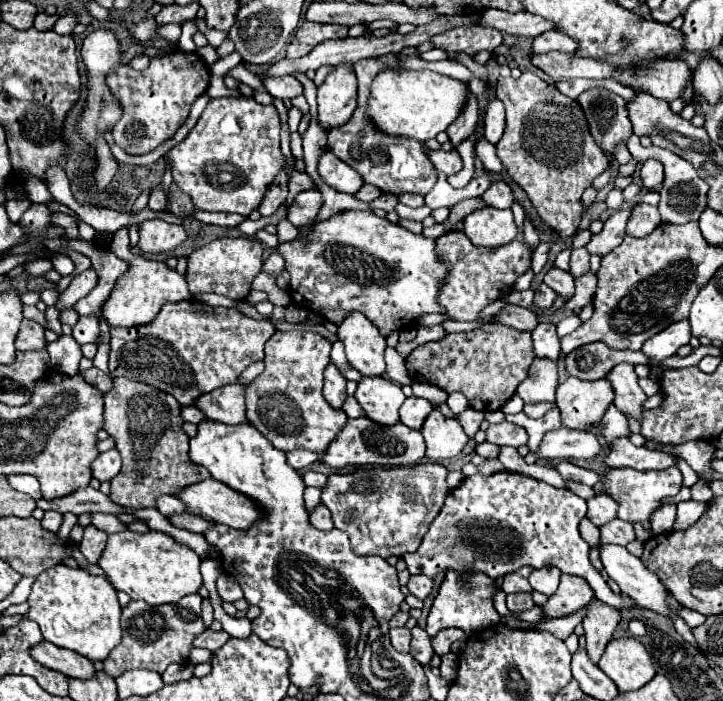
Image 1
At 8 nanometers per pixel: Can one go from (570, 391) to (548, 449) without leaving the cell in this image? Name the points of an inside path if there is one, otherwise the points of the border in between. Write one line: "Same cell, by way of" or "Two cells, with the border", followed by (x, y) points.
Two cells, with the border (562, 426), (564, 428), (574, 429), (580, 432), (590, 432)

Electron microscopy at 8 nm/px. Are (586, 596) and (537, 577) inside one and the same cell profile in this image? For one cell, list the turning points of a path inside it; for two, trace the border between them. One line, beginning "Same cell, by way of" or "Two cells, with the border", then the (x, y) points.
Two cells, with the border (549, 597), (558, 589), (560, 583), (560, 576), (562, 574)

